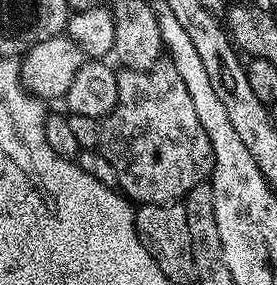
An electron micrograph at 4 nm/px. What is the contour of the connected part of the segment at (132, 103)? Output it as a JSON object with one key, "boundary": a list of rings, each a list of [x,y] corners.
{"boundary":[[[160,62],[145,72],[123,70],[117,75],[117,94],[119,103],[107,116],[70,117],[71,129],[80,149],[101,154],[101,158],[113,166],[122,195],[136,205],[182,201],[187,192],[193,190],[193,186],[204,183],[210,177],[215,159],[209,134],[205,134],[205,126],[201,126],[201,118],[197,118],[197,110],[193,110],[193,98],[189,98],[189,90],[185,90],[181,74],[177,74],[170,62]]]}

